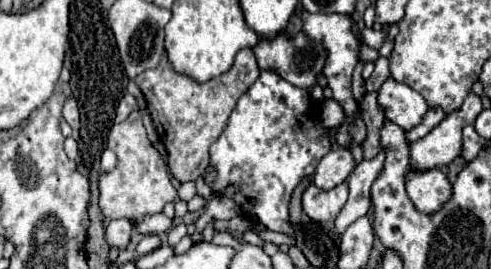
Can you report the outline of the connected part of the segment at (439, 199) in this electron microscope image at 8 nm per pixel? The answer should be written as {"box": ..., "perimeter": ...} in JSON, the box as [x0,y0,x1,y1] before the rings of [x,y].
{"box":[406,169,452,215],"perimeter":[[[440,169],[406,175],[406,191],[414,207],[426,215],[442,209],[442,205],[452,197],[452,183]]]}

